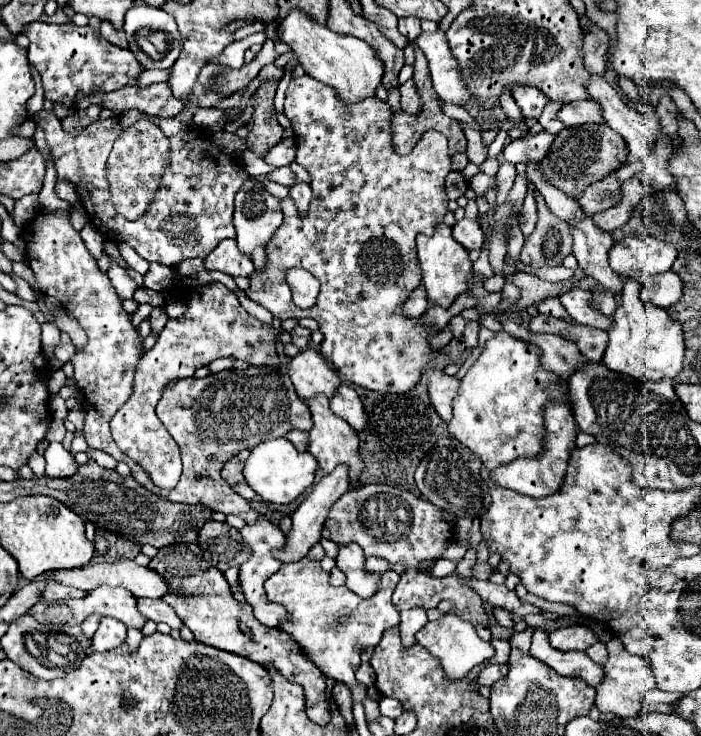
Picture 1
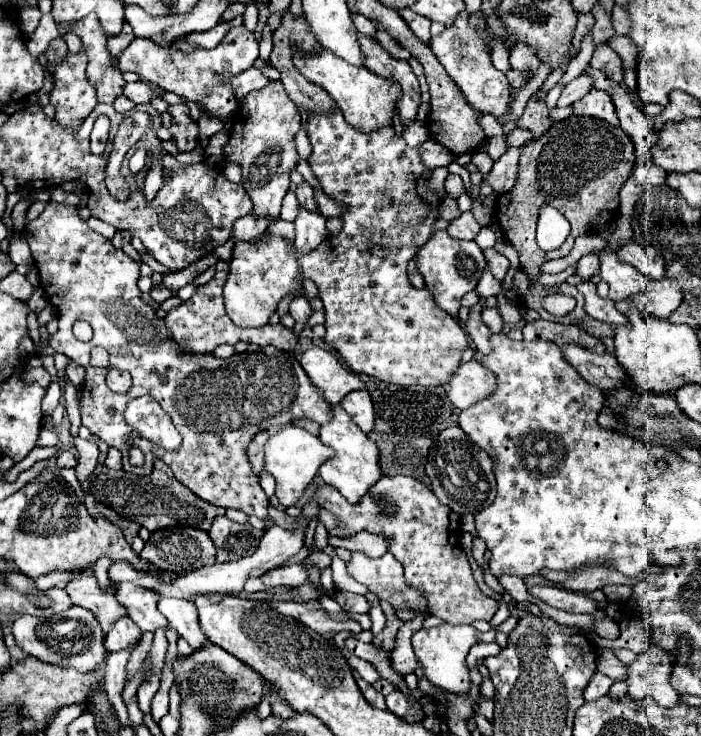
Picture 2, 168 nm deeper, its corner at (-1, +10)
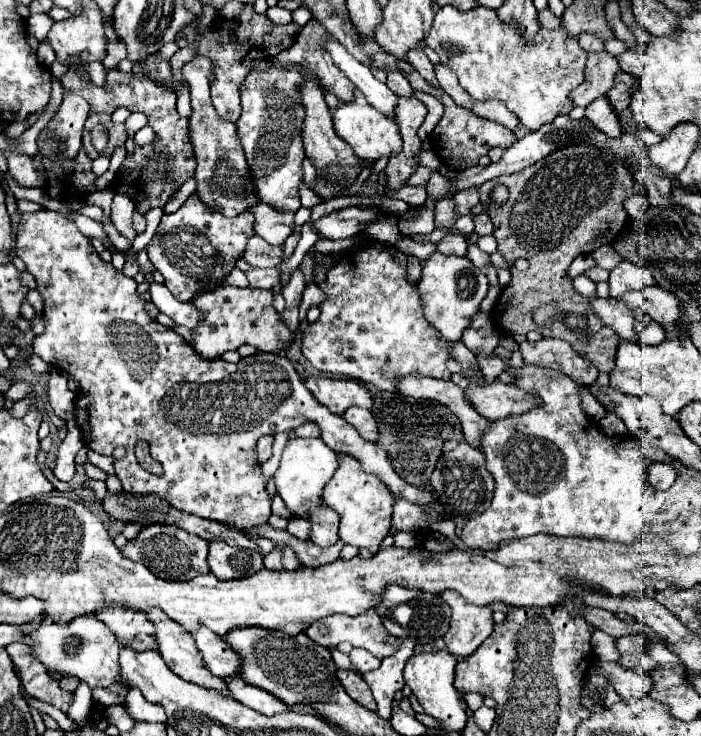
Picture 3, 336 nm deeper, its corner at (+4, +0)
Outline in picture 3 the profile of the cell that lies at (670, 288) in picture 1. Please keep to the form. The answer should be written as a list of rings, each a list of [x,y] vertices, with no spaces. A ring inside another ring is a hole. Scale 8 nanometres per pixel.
[[[649,319],[649,321],[639,321],[637,323],[637,333],[639,333],[639,341],[645,345],[659,345],[665,341],[667,333],[663,331],[663,325]]]

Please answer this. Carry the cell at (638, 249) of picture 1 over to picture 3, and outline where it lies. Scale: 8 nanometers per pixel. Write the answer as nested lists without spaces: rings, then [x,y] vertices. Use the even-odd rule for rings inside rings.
[[[621,261],[609,275],[611,297],[619,297],[625,291],[641,291],[643,287],[649,287],[649,285],[655,285],[651,271],[631,261]]]

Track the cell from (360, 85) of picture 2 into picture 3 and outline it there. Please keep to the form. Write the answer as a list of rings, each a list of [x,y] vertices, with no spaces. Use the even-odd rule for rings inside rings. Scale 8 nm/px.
[[[323,89],[323,95],[325,95],[325,101],[333,113],[333,123],[335,123],[335,131],[341,139],[345,139],[355,155],[359,159],[365,159],[365,161],[377,161],[381,157],[389,157],[393,155],[393,151],[399,151],[399,143],[401,143],[401,135],[399,135],[399,125],[395,119],[387,117],[385,113],[377,111],[375,107],[371,107],[365,99],[365,95],[355,89],[355,99],[351,103],[345,103],[341,101],[339,97],[335,97],[329,89]]]

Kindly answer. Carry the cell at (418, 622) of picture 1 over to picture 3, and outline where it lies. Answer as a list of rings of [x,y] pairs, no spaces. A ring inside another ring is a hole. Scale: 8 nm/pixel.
[[[403,637],[397,651],[381,661],[381,667],[375,671],[369,671],[363,675],[367,685],[373,691],[373,697],[377,701],[377,713],[383,719],[391,717],[391,703],[397,691],[403,689],[403,667],[407,659],[413,655],[413,649],[417,645],[415,637]]]

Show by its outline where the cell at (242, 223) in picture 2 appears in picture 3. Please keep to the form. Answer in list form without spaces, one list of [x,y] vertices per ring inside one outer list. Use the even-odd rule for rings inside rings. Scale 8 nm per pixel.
[[[255,203],[251,211],[255,215],[253,231],[271,245],[283,245],[293,231],[293,213],[279,213],[265,203]]]

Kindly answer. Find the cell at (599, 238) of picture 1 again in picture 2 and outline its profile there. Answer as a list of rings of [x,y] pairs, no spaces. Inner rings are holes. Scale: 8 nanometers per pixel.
[[[602,251],[596,253],[600,255],[600,263],[602,263],[600,275],[610,285],[608,297],[612,301],[630,299],[636,293],[642,293],[642,289],[646,289],[648,279],[642,273],[636,273],[634,267],[620,263],[616,253],[602,253]]]

